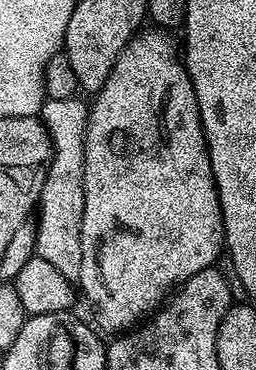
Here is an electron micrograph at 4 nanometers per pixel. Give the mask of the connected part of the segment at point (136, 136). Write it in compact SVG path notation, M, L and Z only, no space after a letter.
M146 30L136 32L123 47L121 54L115 59L109 78L105 78L105 86L101 91L94 93L87 114L85 174L83 175L85 210L81 214L81 274L77 284L82 295L83 292L87 295L87 300L95 311L94 323L98 331L103 334L106 332L122 334L134 329L140 321L150 317L168 299L172 290L178 289L186 280L193 278L193 274L212 267L216 263L215 259L218 258L219 252L221 256L225 248L223 211L219 201L219 191L213 178L207 139L201 122L197 94L193 90L193 82L189 78L182 55L177 51L177 44L175 48L174 42L167 37L170 35L163 30L151 31L155 32L146 32Z

